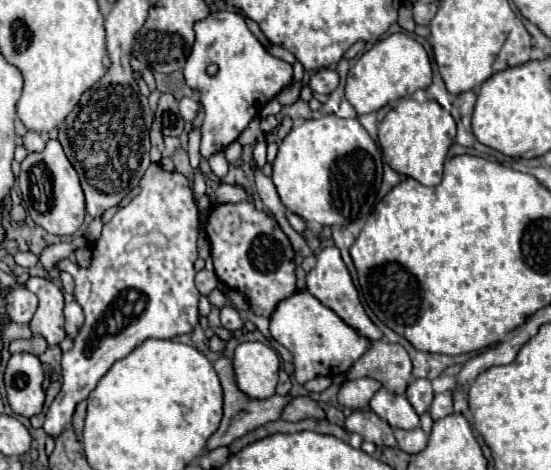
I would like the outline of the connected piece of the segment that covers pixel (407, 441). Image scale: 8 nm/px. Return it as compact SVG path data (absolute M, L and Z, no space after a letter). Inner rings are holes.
M413 428L413 430L395 430L395 438L401 450L405 450L407 454L417 454L421 452L421 448L425 448L427 444L427 434L421 428Z

